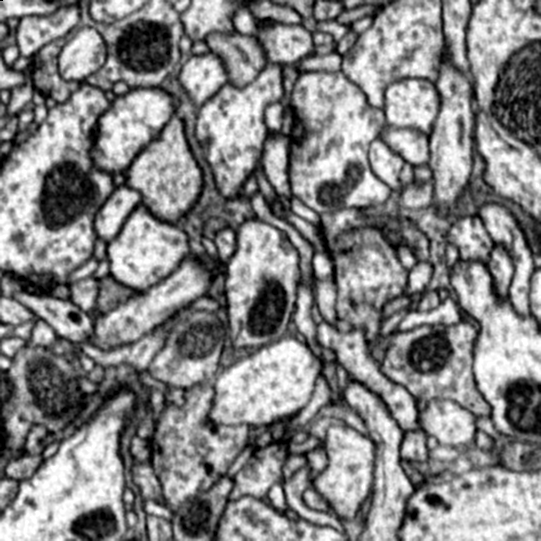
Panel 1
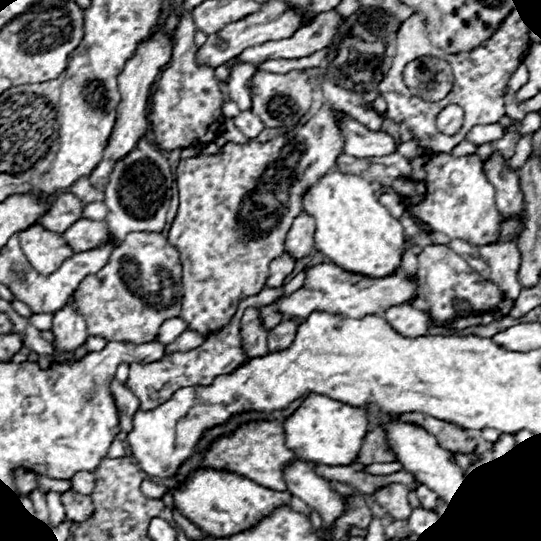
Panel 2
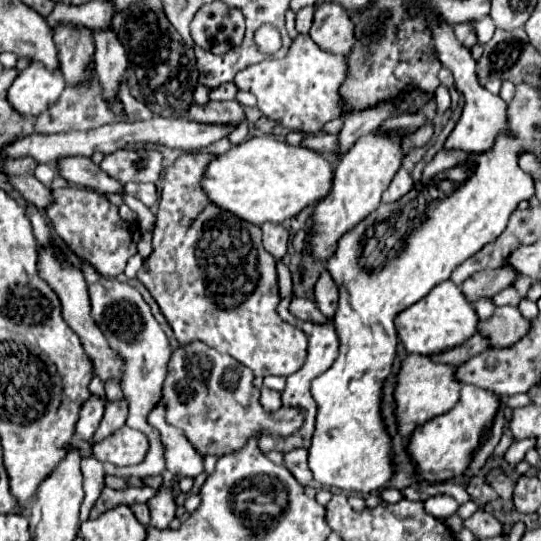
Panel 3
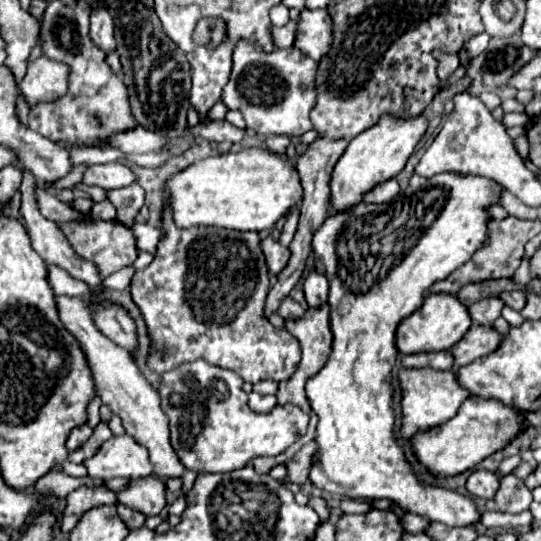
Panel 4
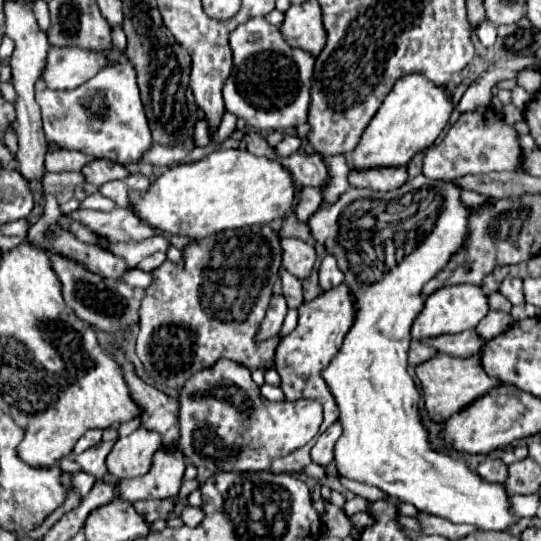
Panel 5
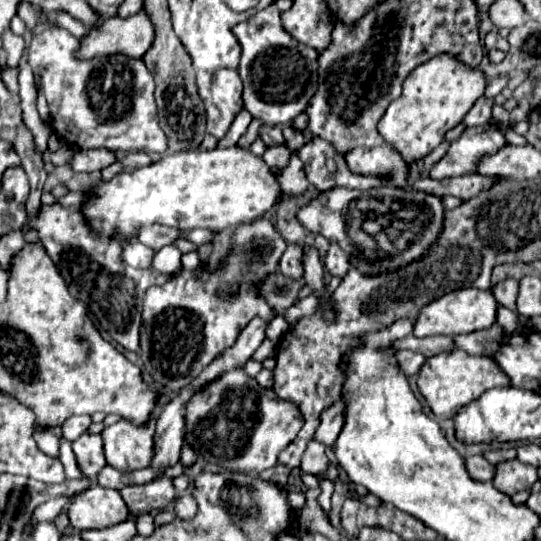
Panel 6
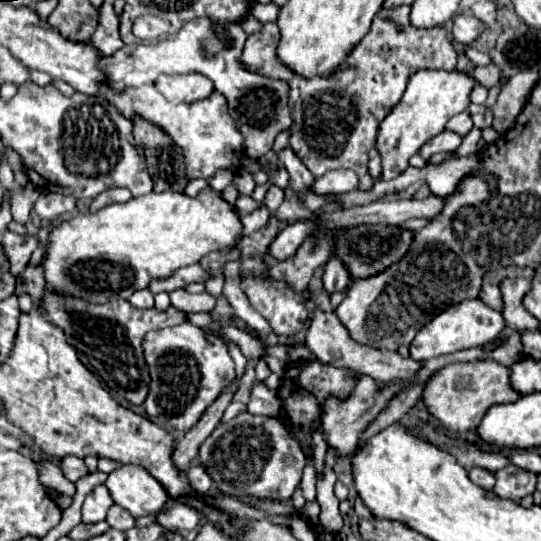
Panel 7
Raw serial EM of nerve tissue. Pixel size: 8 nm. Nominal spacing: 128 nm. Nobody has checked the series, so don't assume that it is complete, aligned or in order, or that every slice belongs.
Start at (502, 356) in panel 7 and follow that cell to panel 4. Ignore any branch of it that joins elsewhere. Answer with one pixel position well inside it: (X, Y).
(486, 312)

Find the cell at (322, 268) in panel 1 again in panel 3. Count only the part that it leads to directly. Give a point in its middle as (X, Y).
(394, 259)

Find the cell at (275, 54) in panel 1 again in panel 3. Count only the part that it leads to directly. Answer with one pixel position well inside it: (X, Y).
(182, 459)

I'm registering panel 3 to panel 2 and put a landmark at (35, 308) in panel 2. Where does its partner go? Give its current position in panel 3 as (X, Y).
(153, 478)

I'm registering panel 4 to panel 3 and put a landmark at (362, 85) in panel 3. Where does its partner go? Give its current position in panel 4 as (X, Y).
(354, 93)

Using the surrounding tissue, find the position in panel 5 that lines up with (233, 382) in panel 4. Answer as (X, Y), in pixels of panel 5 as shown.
(245, 376)

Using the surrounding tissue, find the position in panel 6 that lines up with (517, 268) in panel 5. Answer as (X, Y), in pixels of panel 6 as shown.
(518, 274)

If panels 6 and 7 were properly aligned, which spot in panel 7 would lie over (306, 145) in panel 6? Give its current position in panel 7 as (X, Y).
(289, 174)

